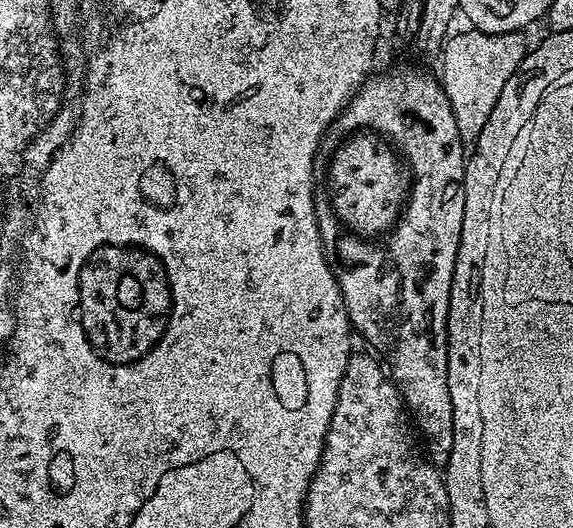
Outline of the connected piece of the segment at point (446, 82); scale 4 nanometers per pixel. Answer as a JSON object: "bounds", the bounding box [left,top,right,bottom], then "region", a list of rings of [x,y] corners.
{"bounds":[440,28,528,132],"region":[[[468,28],[466,32],[455,34],[453,33],[443,45],[440,57],[440,83],[460,132],[462,124],[485,125],[488,122],[488,117],[492,114],[501,91],[504,90],[504,84],[526,56],[528,43],[526,44],[526,34],[523,31],[488,34]]]}

